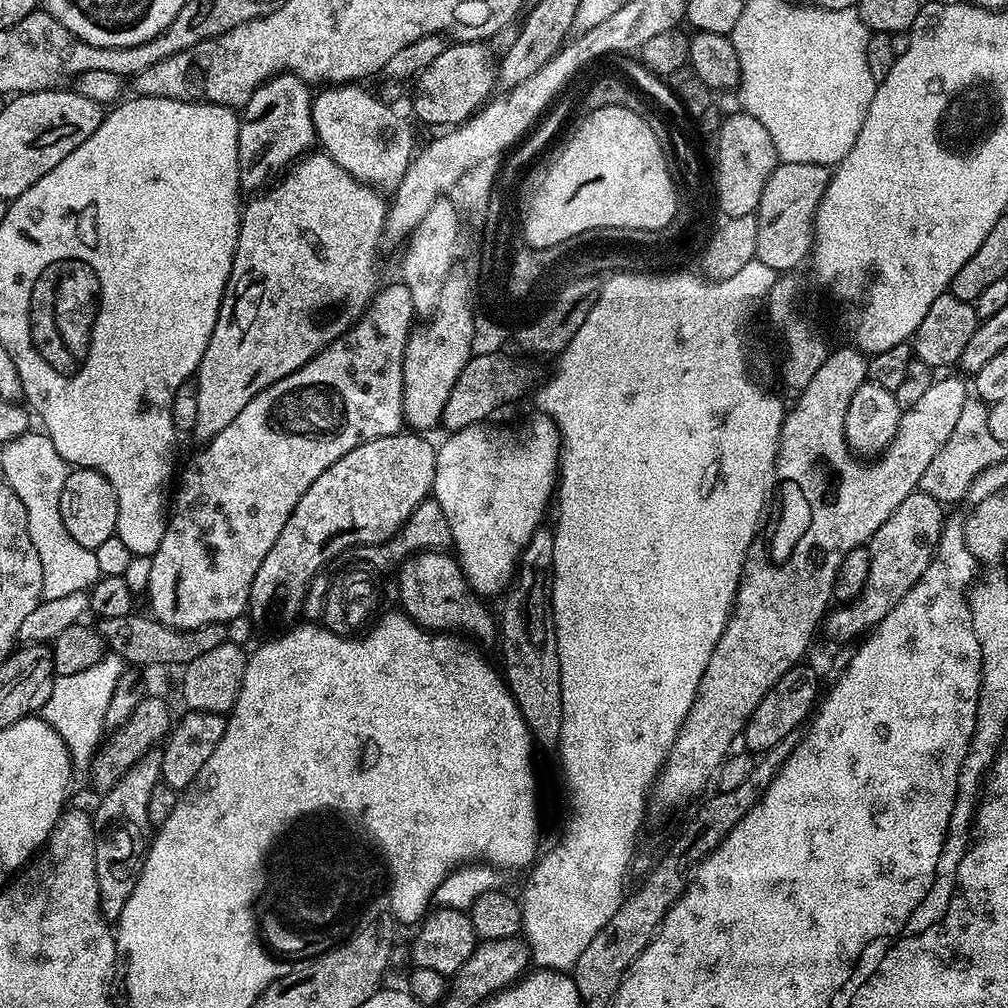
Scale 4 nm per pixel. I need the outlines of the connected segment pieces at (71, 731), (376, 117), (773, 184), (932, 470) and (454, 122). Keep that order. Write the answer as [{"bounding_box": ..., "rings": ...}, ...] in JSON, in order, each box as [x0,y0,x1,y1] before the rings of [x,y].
[{"bounding_box":[42,654,125,769],"rings":[[[106,654],[94,666],[90,666],[90,670],[55,677],[49,701],[42,711],[42,718],[60,735],[62,742],[66,742],[68,753],[72,755],[73,769],[91,769],[92,759],[96,757],[96,752],[106,736],[106,708],[110,706],[114,688],[125,674],[124,659]]]},{"bounding_box":[311,85,416,192],"rings":[[[329,85],[319,92],[313,97],[311,118],[317,141],[325,153],[356,180],[384,192],[395,191],[416,152],[411,126],[396,111],[364,89],[363,85]]]},{"bounding_box":[755,162,830,274],"rings":[[[810,162],[777,163],[775,170],[764,187],[760,205],[755,210],[758,224],[757,250],[755,259],[770,266],[777,274],[788,274],[800,263],[807,261],[814,251],[814,229],[816,227],[816,211],[828,189],[830,172],[823,164]]]},{"bounding_box":[918,398,1006,506],"rings":[[[969,398],[963,404],[958,423],[945,446],[934,456],[933,461],[926,464],[926,471],[919,479],[918,490],[946,506],[952,502],[961,503],[976,477],[984,469],[1001,463],[1005,459],[1004,452],[1006,446],[998,442],[989,430],[989,405],[978,398]]]},{"bounding_box":[412,42,498,130],"rings":[[[484,42],[449,43],[448,48],[420,72],[414,81],[416,89],[412,92],[412,108],[422,123],[437,124],[438,129],[444,130],[463,124],[480,111],[485,101],[493,95],[492,87],[495,89],[498,84],[498,72],[494,60],[492,62],[488,57],[488,47]]]}]

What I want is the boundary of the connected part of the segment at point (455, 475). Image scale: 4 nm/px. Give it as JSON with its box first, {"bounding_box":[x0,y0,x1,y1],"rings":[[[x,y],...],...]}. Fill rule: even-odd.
{"bounding_box":[432,414,562,598],"rings":[[[536,414],[536,417],[534,417],[529,424],[520,424],[517,428],[495,428],[492,422],[472,424],[468,428],[462,429],[461,432],[451,433],[447,439],[448,441],[446,441],[444,445],[442,443],[439,445],[436,454],[436,477],[432,483],[434,499],[442,506],[442,514],[446,514],[446,522],[450,522],[454,555],[456,559],[460,561],[460,569],[464,571],[464,577],[468,579],[468,585],[470,585],[473,592],[481,598],[489,598],[488,596],[496,595],[499,597],[512,583],[516,565],[520,559],[522,550],[526,546],[526,542],[530,542],[534,530],[545,523],[544,515],[546,515],[547,512],[549,515],[550,505],[553,503],[554,493],[558,488],[558,477],[560,474],[560,450],[562,447],[560,430],[549,416]]]}

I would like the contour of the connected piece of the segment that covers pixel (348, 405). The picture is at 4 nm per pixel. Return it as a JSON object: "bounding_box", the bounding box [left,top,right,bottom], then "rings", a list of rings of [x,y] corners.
{"bounding_box":[146,282,416,632],"rings":[[[396,282],[389,288],[384,289],[383,287],[377,291],[372,305],[364,311],[358,323],[345,336],[339,336],[333,344],[326,345],[315,358],[306,362],[306,366],[302,366],[294,374],[274,382],[269,388],[262,390],[254,398],[250,398],[250,402],[246,402],[246,407],[239,412],[238,418],[234,418],[234,422],[230,422],[230,426],[226,426],[226,430],[222,430],[222,434],[207,441],[201,447],[204,449],[185,468],[183,465],[182,475],[179,477],[178,487],[174,492],[174,503],[170,508],[166,534],[162,534],[162,546],[158,546],[158,550],[151,556],[153,566],[151,567],[146,599],[148,598],[148,604],[152,607],[150,612],[155,619],[162,621],[166,627],[177,628],[181,632],[182,630],[194,630],[198,626],[206,626],[210,622],[222,624],[234,619],[235,616],[245,615],[254,574],[258,574],[258,566],[262,566],[266,554],[270,554],[270,546],[274,546],[274,542],[278,542],[278,534],[282,534],[282,526],[286,526],[286,518],[290,518],[290,514],[294,514],[294,506],[298,506],[302,494],[306,494],[306,490],[310,490],[310,486],[314,486],[315,480],[323,472],[330,470],[330,466],[334,466],[334,462],[338,462],[338,458],[342,458],[342,454],[350,454],[350,450],[354,450],[354,446],[362,446],[374,438],[393,436],[405,427],[404,355],[416,319],[413,299],[405,284]]]}

